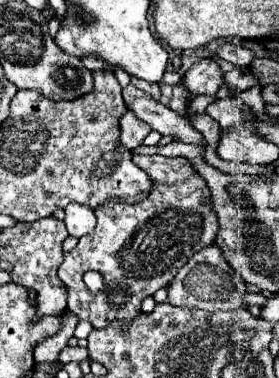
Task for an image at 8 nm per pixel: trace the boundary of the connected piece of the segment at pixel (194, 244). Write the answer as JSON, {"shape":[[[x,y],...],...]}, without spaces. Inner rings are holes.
{"shape":[[[133,155],[135,165],[139,165],[153,181],[151,195],[135,205],[125,205],[115,201],[105,203],[103,207],[95,209],[97,227],[79,239],[77,247],[69,253],[65,253],[63,265],[59,267],[59,279],[69,287],[67,297],[67,309],[71,309],[77,317],[83,317],[93,325],[93,329],[105,329],[113,321],[119,321],[121,325],[127,325],[137,317],[141,311],[141,301],[155,291],[167,287],[171,283],[175,271],[191,259],[197,251],[211,245],[217,231],[217,219],[215,211],[211,207],[211,193],[207,191],[207,183],[195,169],[187,169],[187,159],[183,157],[161,157],[161,155]],[[87,271],[97,271],[105,275],[105,289],[97,295],[91,295],[87,285],[83,283],[83,275]]]}

